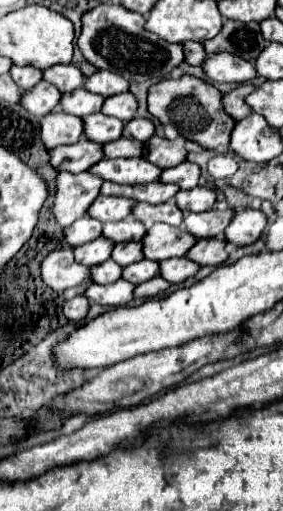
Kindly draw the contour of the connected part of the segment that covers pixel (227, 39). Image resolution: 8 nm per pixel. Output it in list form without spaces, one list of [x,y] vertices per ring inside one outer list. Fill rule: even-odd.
[[[225,21],[219,35],[203,43],[207,53],[219,53],[229,51],[235,53],[247,61],[255,61],[261,51],[265,49],[267,41],[261,37],[259,23],[241,23],[241,21]]]

